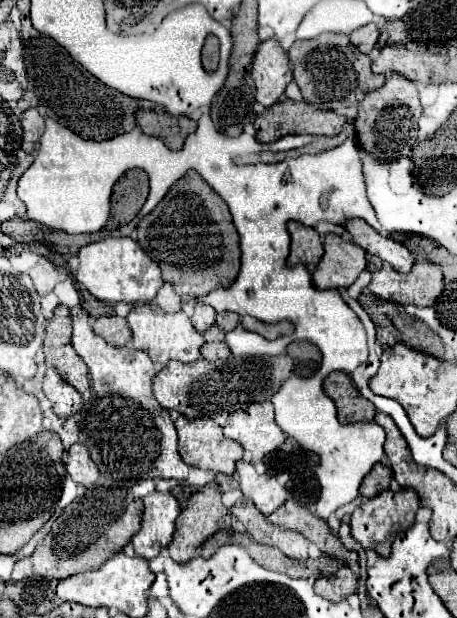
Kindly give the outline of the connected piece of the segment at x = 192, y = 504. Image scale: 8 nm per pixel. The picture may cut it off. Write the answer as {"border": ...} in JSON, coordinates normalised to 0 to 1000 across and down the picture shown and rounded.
{"border":[[[457,780],[449,783],[444,790],[427,793],[418,799],[418,806],[409,809],[409,819],[396,825],[392,832],[392,841],[387,841],[387,858],[383,858],[383,867],[374,874],[374,880],[365,883],[370,890],[370,900],[387,909],[405,909],[414,906],[418,900],[427,900],[427,890],[462,867],[470,864],[475,858],[484,854],[501,854],[505,851],[505,825],[484,812],[484,793],[479,793],[479,783],[475,780]]]}

